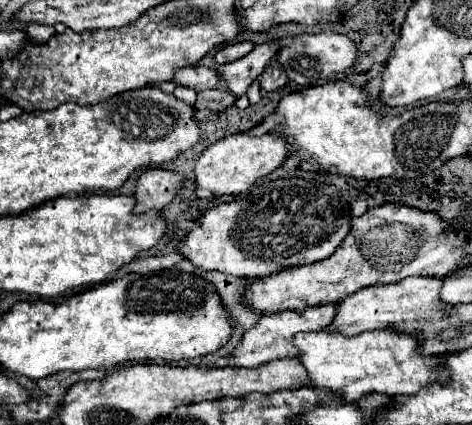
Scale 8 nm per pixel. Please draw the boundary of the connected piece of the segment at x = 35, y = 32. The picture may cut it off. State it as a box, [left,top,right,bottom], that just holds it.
[28,25,56,43]

